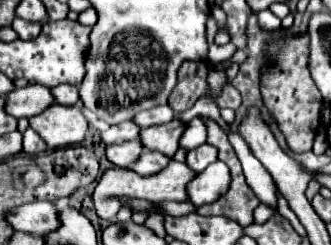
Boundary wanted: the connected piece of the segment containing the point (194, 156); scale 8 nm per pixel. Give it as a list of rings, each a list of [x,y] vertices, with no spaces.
[[[202,144],[196,150],[190,150],[186,154],[186,164],[196,170],[196,174],[200,174],[208,164],[212,164],[216,160],[216,148],[210,144]]]

